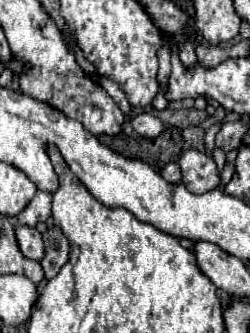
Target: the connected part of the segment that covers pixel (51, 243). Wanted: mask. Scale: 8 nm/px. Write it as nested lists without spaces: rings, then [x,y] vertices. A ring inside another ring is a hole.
[[[50,227],[42,235],[42,239],[44,239],[44,257],[42,257],[40,265],[44,269],[44,279],[48,281],[48,279],[56,277],[60,273],[60,269],[64,267],[64,263],[68,261],[70,245],[58,227]]]

